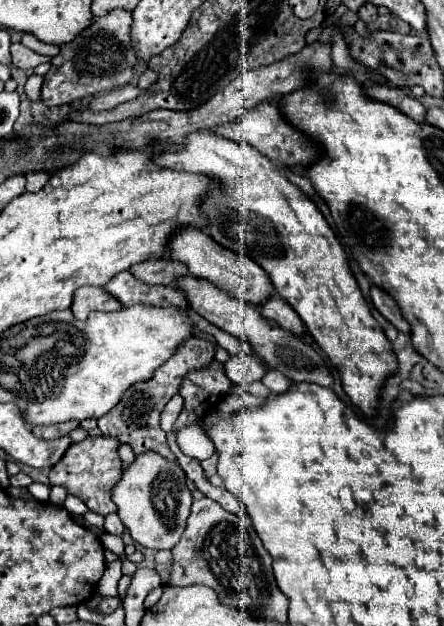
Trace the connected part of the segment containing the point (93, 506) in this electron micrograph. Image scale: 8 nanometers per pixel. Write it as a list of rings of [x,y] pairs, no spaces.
[[[87,437],[81,443],[73,443],[65,457],[51,469],[49,483],[63,485],[71,495],[79,497],[91,511],[99,515],[109,515],[117,511],[117,505],[111,501],[113,487],[121,479],[121,459],[117,455],[119,441],[113,437]]]

